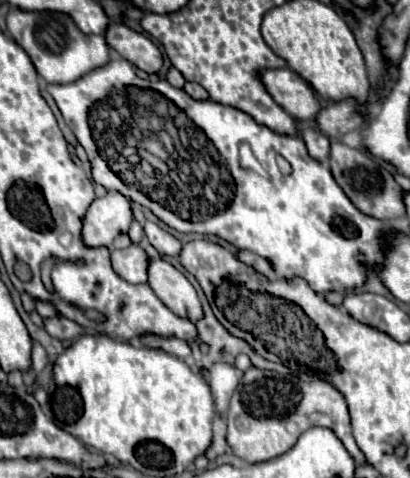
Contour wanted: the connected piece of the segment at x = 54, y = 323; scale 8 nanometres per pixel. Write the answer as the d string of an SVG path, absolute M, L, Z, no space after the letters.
M56 316L56 318L44 318L44 330L58 338L58 340L72 340L76 336L80 336L84 332L84 328L64 316Z

